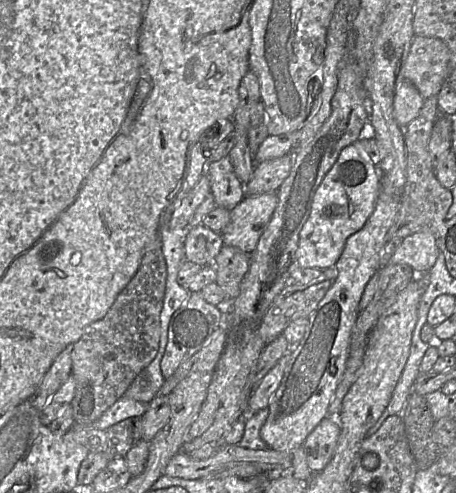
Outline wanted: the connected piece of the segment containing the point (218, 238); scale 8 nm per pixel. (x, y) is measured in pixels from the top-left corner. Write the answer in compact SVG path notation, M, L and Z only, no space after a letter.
M203 224L196 225L185 239L186 260L200 266L212 265L223 245L221 232L215 232Z

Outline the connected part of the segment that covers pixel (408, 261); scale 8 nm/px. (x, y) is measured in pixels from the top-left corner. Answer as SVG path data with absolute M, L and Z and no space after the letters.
M415 233L401 240L388 263L404 264L412 268L417 275L425 275L435 264L439 253L433 234Z

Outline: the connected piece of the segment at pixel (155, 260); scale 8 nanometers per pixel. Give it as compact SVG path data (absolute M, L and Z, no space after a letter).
M158 234L158 238L147 247L136 274L117 296L107 314L88 326L81 338L73 344L72 375L76 381L76 391L71 404L76 423L89 425L97 421L125 394L135 378L156 357L160 342L160 313L163 308L166 280L167 265Z

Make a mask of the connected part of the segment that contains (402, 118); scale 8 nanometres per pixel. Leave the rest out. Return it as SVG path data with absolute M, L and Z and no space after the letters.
M400 79L397 82L393 99L393 116L402 129L418 116L423 103L422 95L410 81Z

